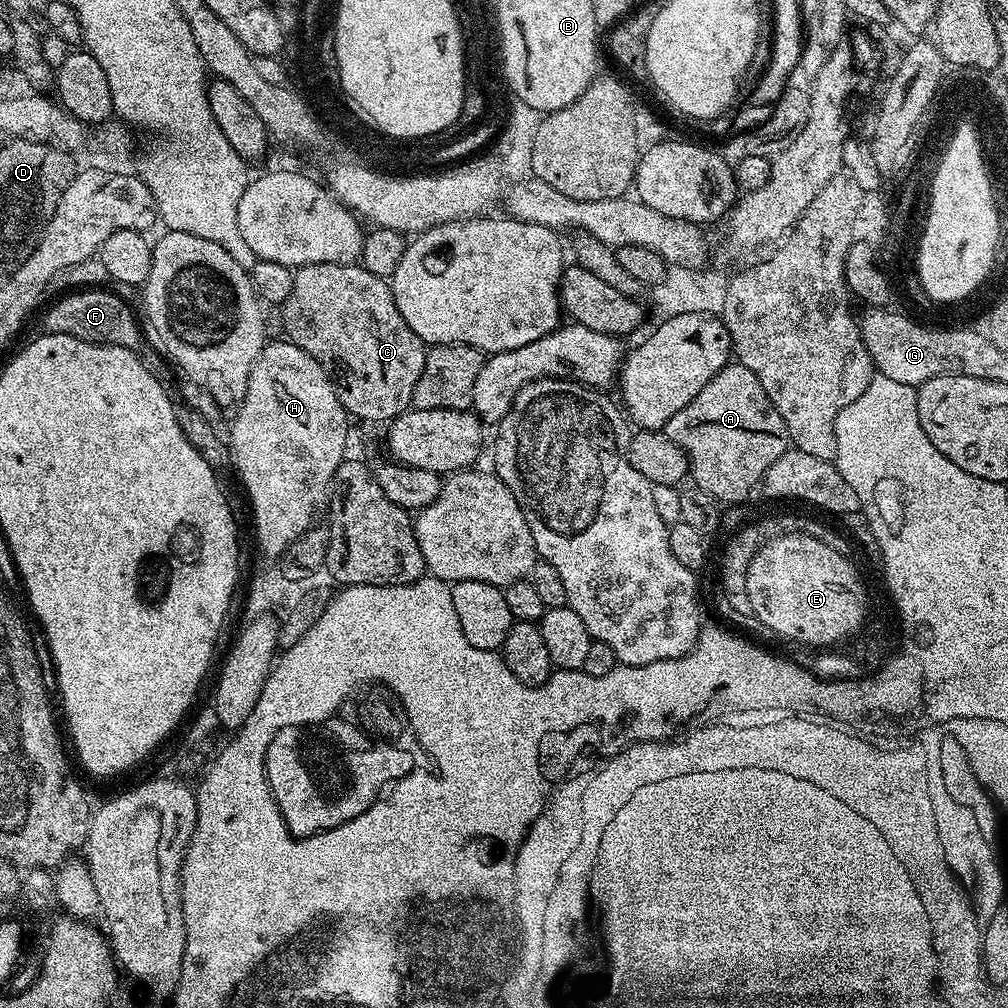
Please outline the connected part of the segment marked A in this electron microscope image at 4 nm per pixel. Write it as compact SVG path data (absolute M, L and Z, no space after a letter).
M729 362L721 372L714 374L714 378L710 378L710 382L706 382L706 386L702 386L702 390L698 390L698 394L694 394L694 398L690 402L686 402L686 406L682 406L682 410L678 410L678 414L674 414L674 418L670 418L670 422L666 422L662 430L670 438L670 442L674 442L688 456L691 483L706 494L710 494L724 506L746 499L752 488L754 490L759 485L766 470L770 470L770 466L774 466L774 462L778 462L778 458L782 458L782 454L787 452L790 447L786 422L782 422L782 414L778 414L778 410L774 410L774 402L770 402L770 398L766 398L766 390L762 390L762 382L758 382L758 378L754 378L754 374L750 374L750 370L746 370L746 366L742 366L738 362Z

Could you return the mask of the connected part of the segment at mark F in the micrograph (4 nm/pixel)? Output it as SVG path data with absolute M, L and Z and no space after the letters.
M72 290L72 291L69 291L69 292L67 293L69 296L64 296L64 297L62 297L61 300L58 301L57 304L54 305L53 308L50 309L48 313L45 314L45 316L44 316L44 328L43 328L43 331L44 331L45 333L53 332L54 334L70 334L71 336L73 336L74 338L78 338L78 339L81 340L82 342L90 342L91 344L109 344L110 346L122 346L122 347L125 348L126 350L130 350L134 355L136 355L137 358L139 358L139 360L142 362L142 366L146 366L146 370L150 370L150 374L154 374L154 378L155 378L156 381L158 381L159 384L162 386L162 390L166 390L169 394L176 394L176 393L179 393L179 392L181 391L181 381L178 379L178 376L177 376L176 372L173 371L173 365L172 365L171 363L166 362L165 357L162 355L162 353L161 353L161 351L160 351L160 349L159 349L159 347L157 347L157 345L156 345L155 343L153 343L153 341L152 341L151 339L149 339L149 337L146 335L145 329L142 327L141 321L138 319L138 316L137 316L137 320L138 320L138 321L136 321L136 316L135 316L134 313L132 313L132 308L131 308L131 306L128 305L127 302L124 301L122 297L120 297L120 296L115 296L115 294L112 293L112 292L104 292L104 291L108 291L108 290Z

